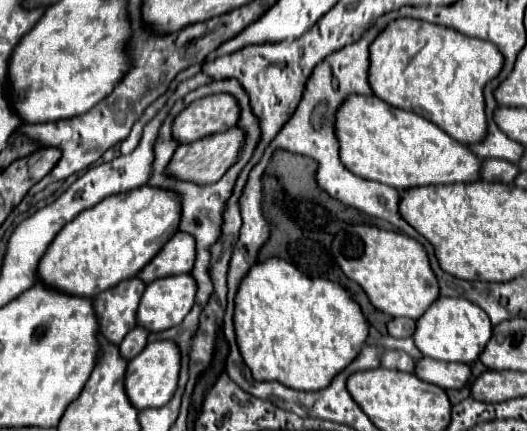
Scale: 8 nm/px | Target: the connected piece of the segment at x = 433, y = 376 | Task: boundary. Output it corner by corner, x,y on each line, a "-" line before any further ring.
421,357
415,363
415,375
441,389
461,389
469,381
471,369
465,363
445,363

